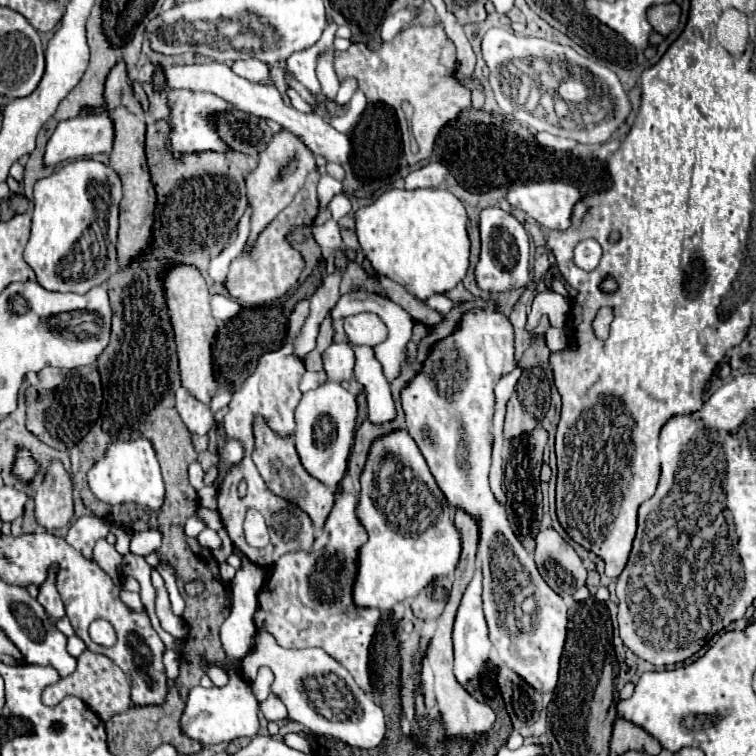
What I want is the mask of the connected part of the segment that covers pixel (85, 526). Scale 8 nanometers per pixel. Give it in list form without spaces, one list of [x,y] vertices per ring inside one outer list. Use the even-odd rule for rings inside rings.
[[[88,515],[88,517],[80,517],[68,531],[66,535],[66,541],[78,549],[82,555],[90,557],[92,559],[92,547],[98,539],[106,537],[108,535],[108,527],[110,523],[108,521],[102,521],[100,517],[94,517],[94,515]]]

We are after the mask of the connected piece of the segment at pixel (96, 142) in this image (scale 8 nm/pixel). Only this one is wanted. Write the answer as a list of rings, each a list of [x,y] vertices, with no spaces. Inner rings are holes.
[[[104,111],[100,115],[84,115],[60,121],[52,133],[44,161],[56,165],[68,159],[110,153],[114,143],[114,123]]]

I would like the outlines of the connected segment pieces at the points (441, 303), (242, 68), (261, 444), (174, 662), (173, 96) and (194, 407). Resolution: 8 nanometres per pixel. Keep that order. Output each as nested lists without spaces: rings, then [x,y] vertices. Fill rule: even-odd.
[[[432,295],[432,297],[428,297],[428,299],[424,299],[424,303],[428,305],[428,307],[432,307],[432,309],[436,309],[436,311],[440,311],[440,313],[446,313],[446,311],[450,311],[456,303],[454,301],[450,301],[450,299],[446,299],[444,295]]]
[[[246,59],[246,61],[236,61],[232,65],[232,71],[242,75],[244,79],[250,79],[254,83],[268,83],[268,65],[258,61],[258,59]]]
[[[256,419],[254,427],[256,427],[254,429],[256,449],[254,449],[252,459],[254,459],[254,465],[258,467],[262,479],[266,481],[268,489],[274,495],[278,495],[278,497],[288,499],[290,503],[294,503],[296,507],[300,507],[304,513],[308,513],[308,517],[314,523],[314,529],[320,531],[324,527],[324,523],[326,523],[332,507],[334,507],[334,493],[326,485],[322,485],[320,481],[314,481],[314,477],[310,477],[302,469],[302,465],[298,461],[298,453],[294,449],[294,439],[282,439],[282,437],[278,437],[276,433],[272,433],[266,427],[266,423],[262,419]]]
[[[166,651],[164,653],[164,667],[170,679],[174,679],[178,675],[178,653],[176,651]]]
[[[186,89],[180,91],[168,91],[168,103],[170,103],[170,111],[174,117],[174,129],[172,129],[172,149],[178,153],[198,153],[198,151],[226,151],[228,147],[220,141],[220,137],[216,135],[212,123],[210,123],[210,115],[214,111],[224,111],[230,109],[232,105],[226,103],[220,97],[214,97],[212,93],[192,93]]]
[[[178,389],[176,391],[176,409],[184,421],[184,425],[188,427],[190,433],[196,435],[206,435],[208,429],[212,427],[212,413],[208,409],[208,405],[200,403],[196,397],[192,397],[186,389]]]

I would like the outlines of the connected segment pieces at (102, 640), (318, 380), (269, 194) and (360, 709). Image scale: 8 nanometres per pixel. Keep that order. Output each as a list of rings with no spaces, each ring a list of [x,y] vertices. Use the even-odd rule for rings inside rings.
[[[96,619],[90,624],[90,637],[94,643],[104,645],[104,647],[112,647],[116,641],[114,627],[102,619]]]
[[[308,371],[304,377],[302,377],[302,383],[300,383],[300,389],[302,389],[302,393],[306,393],[306,391],[310,391],[310,389],[316,389],[316,387],[320,387],[320,385],[324,385],[328,381],[328,377],[326,377],[326,373],[324,371]]]
[[[284,127],[272,135],[266,149],[258,157],[256,169],[252,169],[246,175],[246,189],[248,189],[248,203],[250,203],[250,237],[246,249],[252,249],[258,235],[294,199],[294,195],[302,189],[306,175],[314,169],[316,169],[314,153],[306,147],[306,143],[300,137],[296,137]]]
[[[258,633],[254,655],[262,665],[272,669],[274,683],[270,689],[286,705],[288,719],[306,725],[316,735],[340,739],[350,747],[372,749],[384,739],[386,725],[382,709],[322,649],[282,649],[268,633]]]

